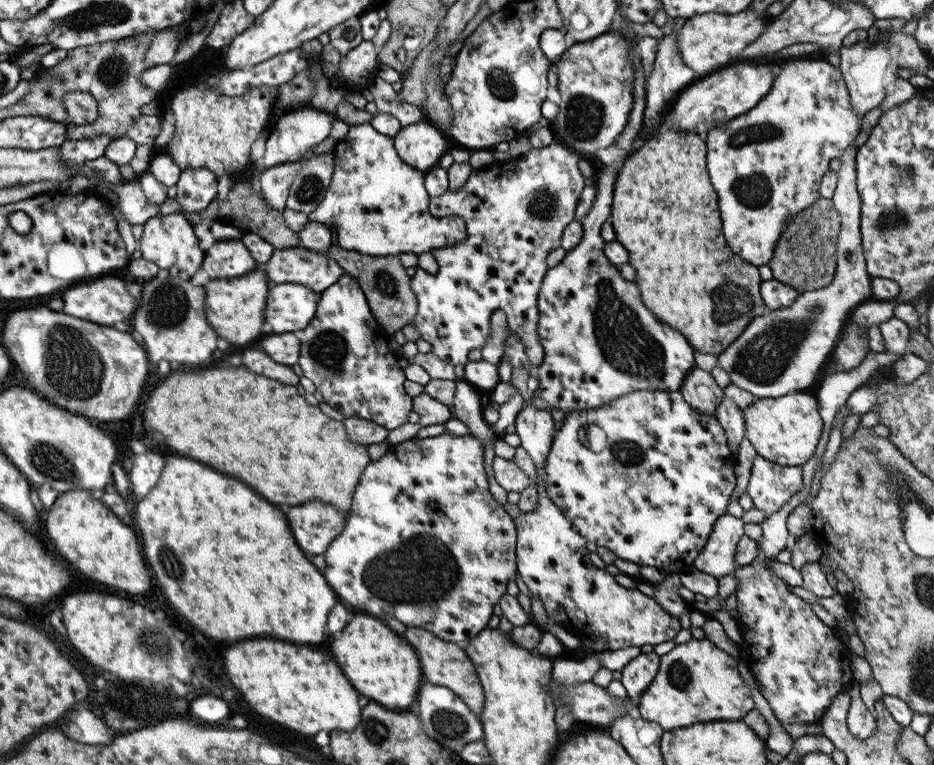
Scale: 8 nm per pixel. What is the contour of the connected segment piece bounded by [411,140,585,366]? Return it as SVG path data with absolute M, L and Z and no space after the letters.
M554 140L552 144L548 144L546 148L532 148L530 152L522 156L522 160L510 160L510 164L502 164L496 168L490 168L490 170L474 169L470 172L470 178L466 180L466 184L460 187L458 190L451 191L448 189L444 194L439 197L429 198L429 211L434 218L444 217L460 217L465 222L466 238L464 241L450 247L439 247L433 249L430 254L436 258L438 263L438 271L436 274L428 273L424 269L418 267L414 276L411 277L411 287L417 298L417 313L415 314L413 323L420 329L421 337L427 340L432 347L431 353L440 357L440 360L448 362L448 364L466 364L469 361L469 352L474 349L482 348L482 345L487 341L489 334L491 333L490 328L490 317L495 310L503 310L507 316L509 334L514 334L516 337L520 337L526 345L526 354L529 356L529 361L534 365L541 365L544 358L544 349L539 345L539 336L537 335L537 322L539 321L539 312L537 309L537 298L540 292L540 287L549 269L549 266L545 263L545 258L561 247L560 240L562 240L562 234L564 229L570 224L570 222L576 220L575 210L581 197L581 192L585 187L585 178L578 169L578 153L572 152L570 148L566 148L558 141Z

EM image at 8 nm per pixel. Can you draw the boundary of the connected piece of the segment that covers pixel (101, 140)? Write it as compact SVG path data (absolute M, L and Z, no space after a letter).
M98 135L82 140L66 140L61 144L61 161L67 165L78 167L86 161L104 156L106 147L111 144L114 137L110 135Z

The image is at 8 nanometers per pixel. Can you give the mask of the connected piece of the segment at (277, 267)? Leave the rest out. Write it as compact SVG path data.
M293 247L288 250L274 252L272 258L263 264L266 276L272 285L284 283L298 283L307 286L318 294L332 286L345 270L329 256L320 255L305 249L304 247Z

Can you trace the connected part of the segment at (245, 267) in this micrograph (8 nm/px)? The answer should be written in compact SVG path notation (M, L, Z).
M240 239L217 241L212 248L206 250L201 264L211 279L239 277L260 265Z

